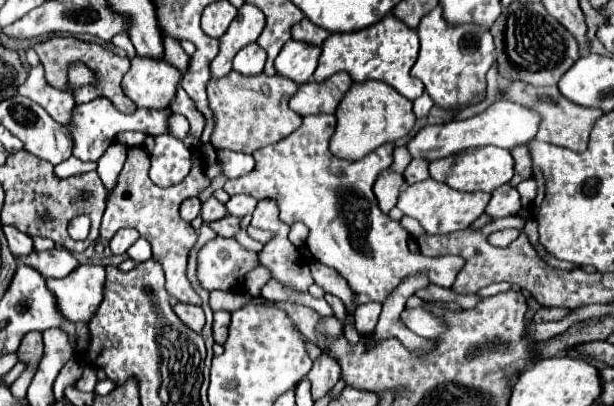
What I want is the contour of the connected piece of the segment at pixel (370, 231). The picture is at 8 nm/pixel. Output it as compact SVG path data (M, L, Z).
M316 114L316 116L306 116L302 126L298 130L294 130L292 134L288 134L286 138L282 138L276 144L268 144L260 150L256 150L252 156L256 160L256 166L250 174L242 176L242 178L234 178L228 180L224 184L224 190L230 196L236 194L248 194L256 200L274 200L278 204L280 210L280 220L286 224L296 224L296 222L304 222L310 228L306 247L316 260L320 260L322 264L334 268L338 274L342 274L342 278L348 282L350 290L354 292L354 304L362 306L368 302L378 302L384 304L386 298L408 278L408 276L416 276L416 274L426 274L430 284L442 286L442 288L450 288L456 280L456 276L460 274L462 266L464 266L464 258L460 256L438 256L438 258L428 258L428 256L416 256L408 250L408 234L406 230L402 230L402 226L398 226L398 222L390 220L388 214L384 214L378 208L376 196L372 192L374 180L380 176L380 172L384 172L390 164L392 164L392 152L394 152L394 144L386 144L380 146L378 150L374 150L372 154L368 154L362 160L356 162L348 162L348 160L338 160L330 154L328 150L328 140L334 132L336 126L336 118L334 114Z

